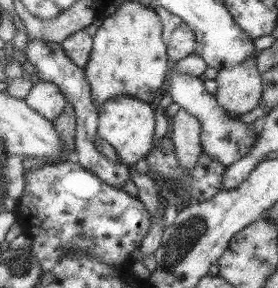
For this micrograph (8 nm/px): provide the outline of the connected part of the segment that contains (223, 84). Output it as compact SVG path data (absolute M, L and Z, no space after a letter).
M255 55L239 65L219 70L214 80L217 83L215 100L227 112L239 116L260 104L262 83Z

